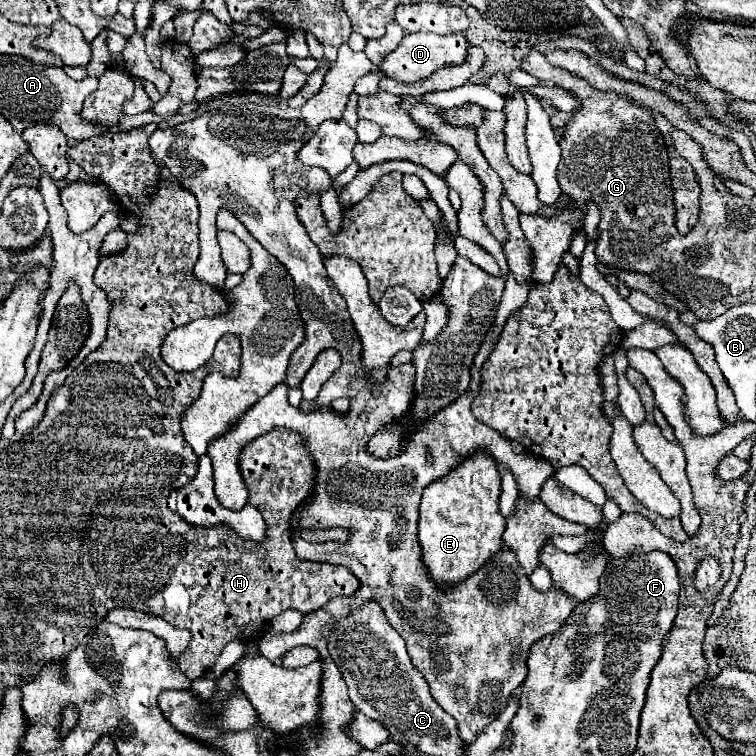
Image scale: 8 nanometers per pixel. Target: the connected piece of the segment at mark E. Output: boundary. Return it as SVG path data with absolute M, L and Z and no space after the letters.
M477 450L471 456L467 456L459 466L449 470L439 480L431 482L421 496L419 506L419 544L423 550L423 562L429 570L429 576L441 586L441 584L457 584L471 574L475 574L485 560L499 552L503 546L503 530L505 530L505 518L499 512L499 494L501 494L501 474L493 460L493 456L485 450Z

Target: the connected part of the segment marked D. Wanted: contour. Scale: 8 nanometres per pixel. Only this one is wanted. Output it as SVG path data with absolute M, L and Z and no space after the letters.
M409 34L401 40L401 44L385 56L381 70L391 76L397 82L419 82L429 78L433 72L437 72L443 66L449 64L463 64L469 54L469 42L461 34L449 34L449 36L437 36L437 34Z

